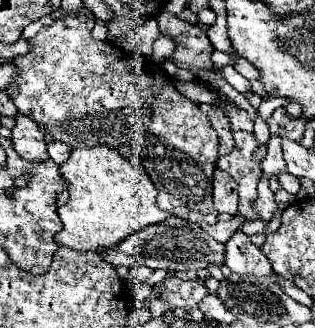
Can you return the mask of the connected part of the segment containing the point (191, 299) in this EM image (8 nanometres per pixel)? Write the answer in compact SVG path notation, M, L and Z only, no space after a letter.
M177 276L165 278L161 284L159 298L171 306L171 310L195 310L201 298L207 294L207 288L199 280L181 280Z

